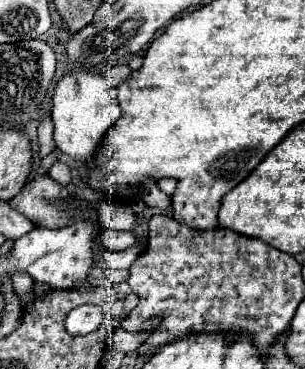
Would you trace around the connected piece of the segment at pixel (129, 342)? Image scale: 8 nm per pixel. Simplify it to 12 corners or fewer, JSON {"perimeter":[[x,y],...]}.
{"perimeter":[[124,328],[112,334],[114,348],[132,352],[146,334],[130,334]]}

